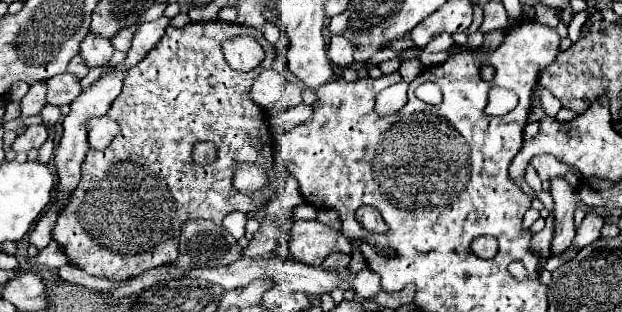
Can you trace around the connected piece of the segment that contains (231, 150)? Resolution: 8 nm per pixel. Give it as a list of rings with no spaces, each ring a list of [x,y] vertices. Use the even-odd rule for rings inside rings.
[[[207,21],[187,23],[185,27],[169,25],[165,29],[165,35],[151,49],[151,53],[147,53],[143,61],[129,69],[123,91],[107,111],[109,117],[115,117],[121,123],[119,137],[115,137],[115,141],[111,141],[111,145],[107,145],[107,149],[103,151],[87,151],[87,157],[81,165],[81,181],[71,193],[69,205],[57,217],[53,241],[59,243],[71,265],[81,267],[95,277],[123,281],[147,269],[177,261],[183,221],[207,219],[219,225],[223,217],[231,211],[257,211],[269,201],[269,197],[281,185],[275,183],[275,177],[269,177],[273,179],[273,185],[267,185],[267,189],[261,189],[253,195],[237,193],[233,189],[231,177],[237,161],[255,161],[267,167],[269,175],[275,175],[273,165],[277,151],[269,133],[269,125],[263,109],[255,105],[249,97],[253,79],[263,69],[271,67],[275,55],[277,49],[263,37],[263,33],[245,25]],[[237,35],[253,37],[265,51],[265,59],[261,61],[261,65],[247,73],[231,69],[221,51],[221,43]],[[203,141],[211,141],[217,147],[217,159],[205,167],[193,161],[193,147]]]

